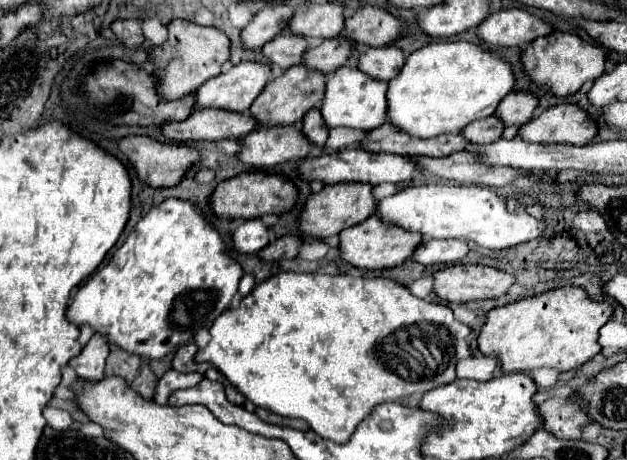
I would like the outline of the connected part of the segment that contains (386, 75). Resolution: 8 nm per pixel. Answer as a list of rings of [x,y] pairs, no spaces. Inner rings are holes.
[[[387,45],[387,47],[377,47],[377,49],[367,49],[365,55],[361,55],[359,59],[359,69],[369,75],[371,79],[377,79],[377,81],[389,81],[393,79],[401,67],[405,63],[405,57],[403,57],[403,51],[393,47],[393,45]]]

